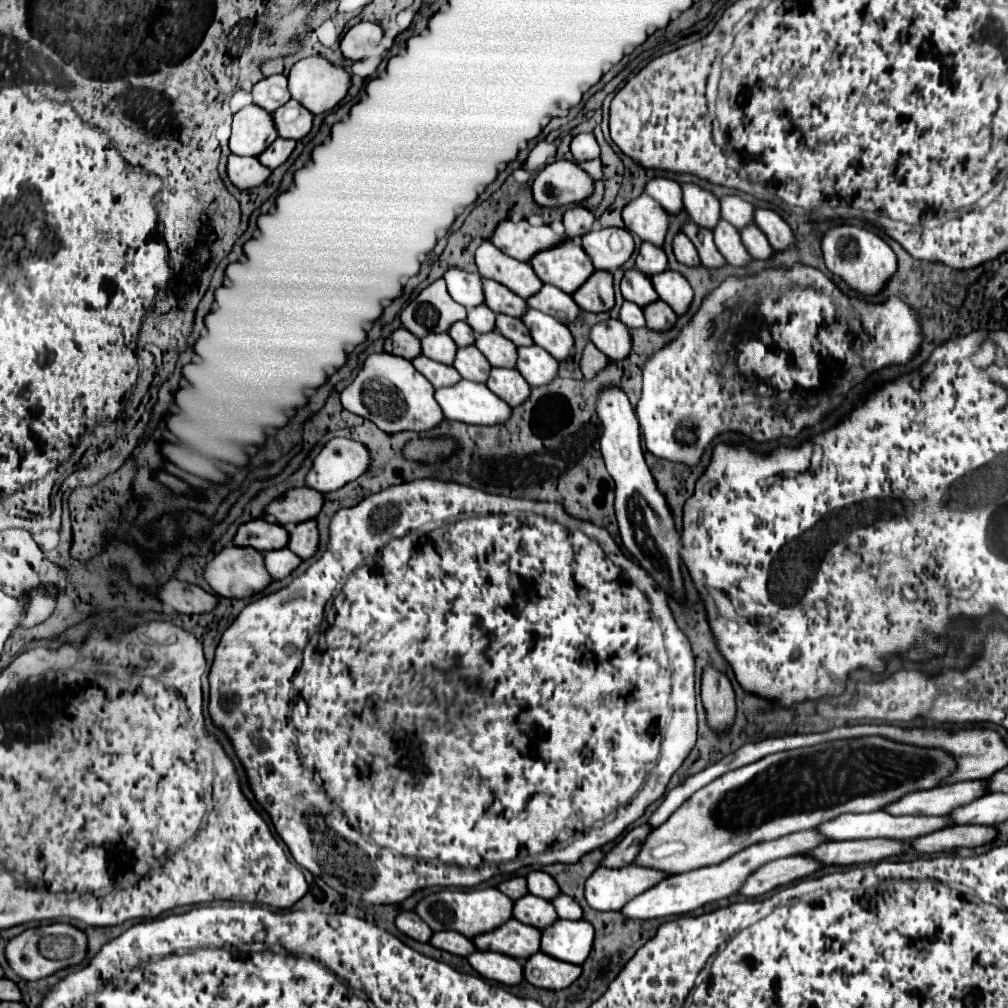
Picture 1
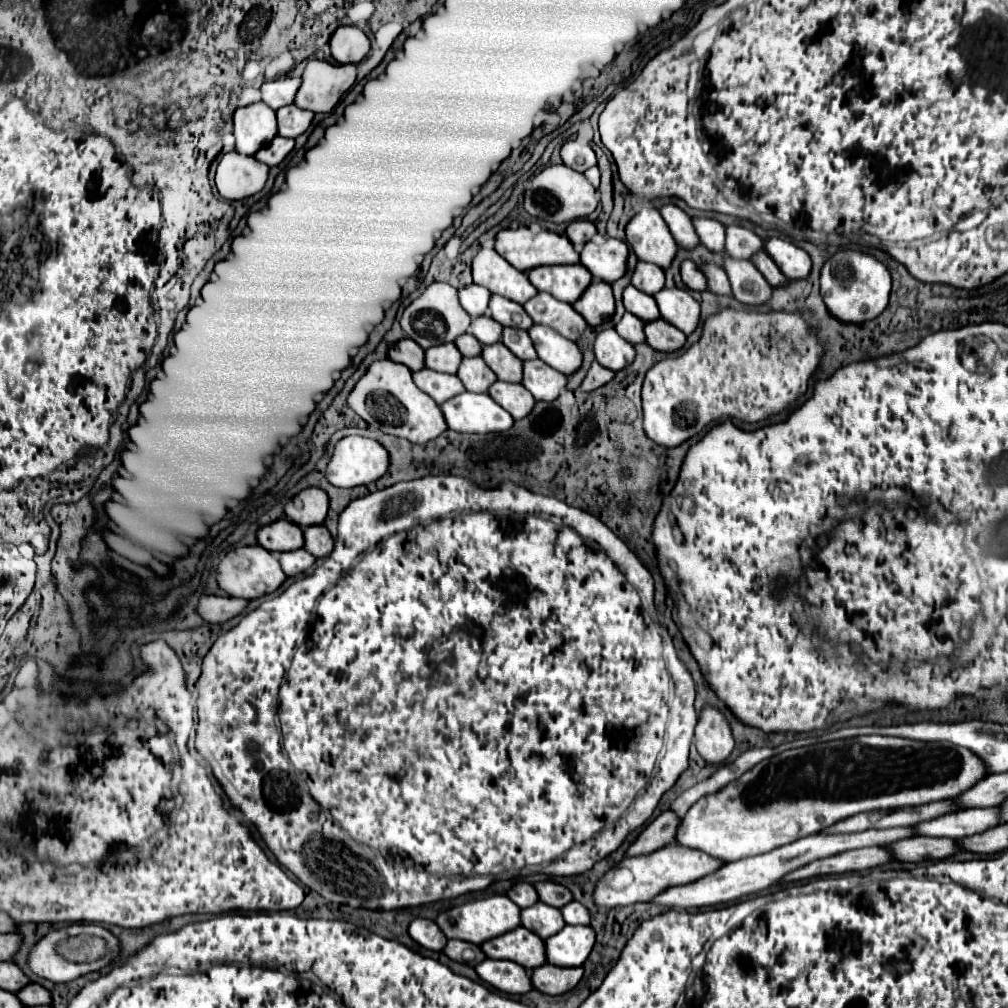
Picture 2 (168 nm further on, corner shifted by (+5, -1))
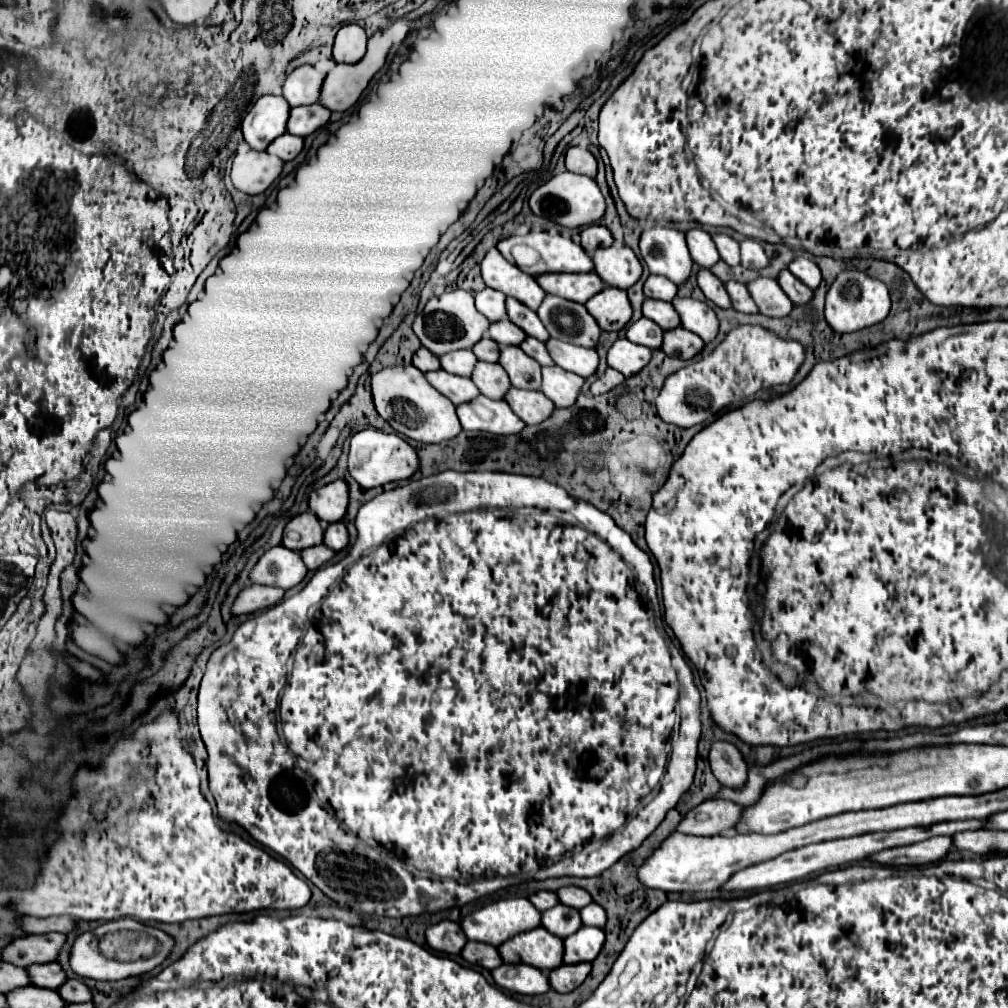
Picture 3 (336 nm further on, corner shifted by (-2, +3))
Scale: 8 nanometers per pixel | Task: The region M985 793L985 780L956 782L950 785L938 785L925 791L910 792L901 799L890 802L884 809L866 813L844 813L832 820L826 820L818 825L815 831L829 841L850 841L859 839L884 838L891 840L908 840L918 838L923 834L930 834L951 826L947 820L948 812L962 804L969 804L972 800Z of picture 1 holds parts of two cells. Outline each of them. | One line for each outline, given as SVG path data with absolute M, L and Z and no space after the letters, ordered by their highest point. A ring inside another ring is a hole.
M985 780L956 782L950 785L938 785L925 791L910 792L901 799L890 802L884 811L892 816L942 816L962 804L985 793Z
M883 809L866 813L844 813L836 816L832 820L826 820L822 825L818 825L815 831L819 832L829 841L850 841L859 839L876 839L884 838L891 840L908 840L918 838L923 834L930 834L936 830L941 830L945 826L951 826L946 815L942 816L914 816L901 815L892 816Z

